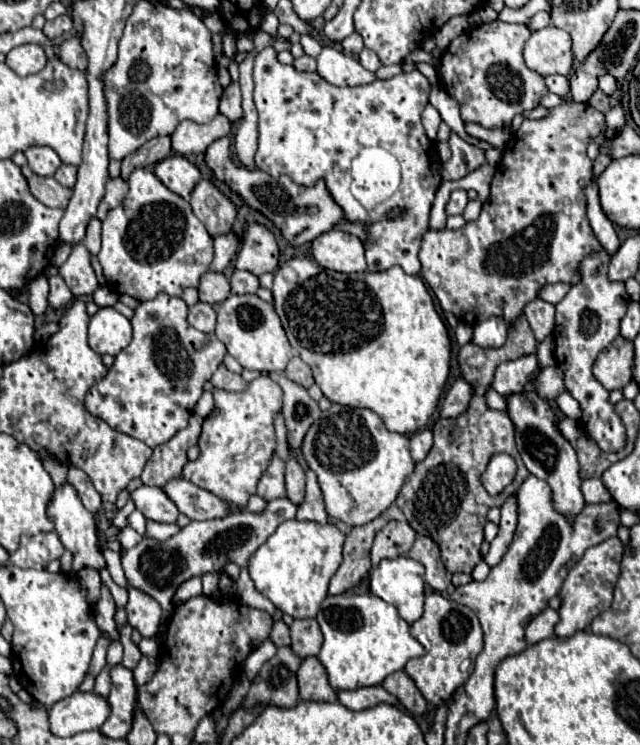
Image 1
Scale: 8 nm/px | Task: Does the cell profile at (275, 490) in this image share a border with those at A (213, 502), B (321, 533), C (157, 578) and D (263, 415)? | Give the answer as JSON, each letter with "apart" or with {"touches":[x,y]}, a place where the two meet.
{"A":"apart","B":"apart","C":{"touches":[277,498]},"D":{"touches":[262,472]}}

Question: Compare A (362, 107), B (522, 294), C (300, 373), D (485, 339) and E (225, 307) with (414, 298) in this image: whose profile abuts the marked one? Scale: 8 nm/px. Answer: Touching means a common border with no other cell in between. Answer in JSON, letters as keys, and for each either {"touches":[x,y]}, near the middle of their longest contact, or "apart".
{"A":{"touches":[394,266]},"B":{"touches":[423,280]},"C":{"touches":[307,366]},"D":"apart","E":{"touches":[283,327]}}

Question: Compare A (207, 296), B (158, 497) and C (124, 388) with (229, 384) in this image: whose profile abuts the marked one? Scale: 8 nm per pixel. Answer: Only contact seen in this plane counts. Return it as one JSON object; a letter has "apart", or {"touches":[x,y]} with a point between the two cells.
{"A":"apart","B":"apart","C":{"touches":[214,370]}}

